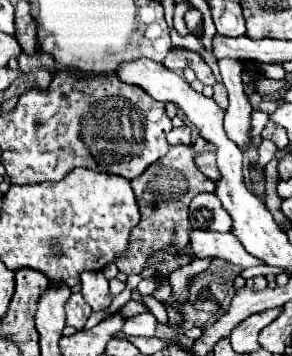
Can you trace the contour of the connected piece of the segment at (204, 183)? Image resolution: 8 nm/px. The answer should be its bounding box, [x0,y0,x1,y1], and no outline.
[115,145,215,275]

